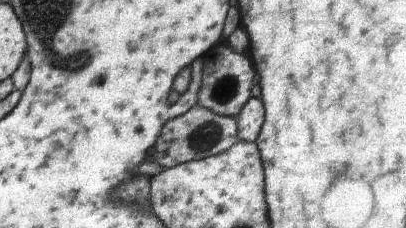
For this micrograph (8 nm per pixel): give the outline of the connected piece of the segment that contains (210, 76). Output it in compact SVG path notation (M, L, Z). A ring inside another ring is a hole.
M227 41L217 42L202 55L202 58L203 76L196 103L199 107L205 107L217 115L236 118L243 105L251 98L253 77L257 72L252 61L249 61L242 53L235 53L233 49L229 49Z

